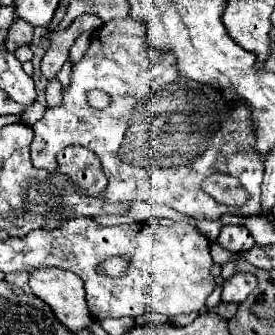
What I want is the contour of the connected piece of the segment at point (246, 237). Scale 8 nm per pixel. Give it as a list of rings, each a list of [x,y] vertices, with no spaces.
[[[224,226],[218,236],[218,244],[230,252],[244,252],[250,250],[256,242],[244,226]]]

